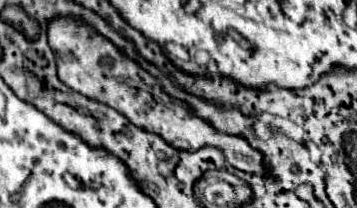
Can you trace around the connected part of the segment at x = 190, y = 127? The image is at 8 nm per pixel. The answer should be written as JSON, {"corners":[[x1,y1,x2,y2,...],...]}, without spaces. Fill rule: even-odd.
{"corners":[[57,17,55,21,51,21,47,35,57,59,57,77,73,91,113,107,115,111,123,113,135,127,163,137,163,141,169,141,169,145,175,149,201,149,203,145,213,145,225,153,227,161,235,169,259,175,265,175,265,171,269,171,263,165,261,153,255,151,245,139,223,135,203,119,195,117,185,103,163,93,161,85,147,71,143,71,135,61,125,59,125,55,121,55,115,45,111,45,105,37,95,35,93,31,83,27,81,21],[129,79,131,85,127,83]]}

